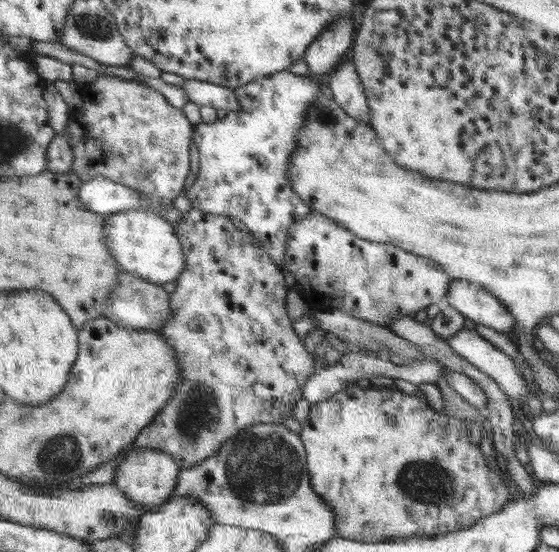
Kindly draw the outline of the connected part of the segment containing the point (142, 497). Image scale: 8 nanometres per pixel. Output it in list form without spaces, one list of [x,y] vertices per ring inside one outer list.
[[[133,449],[118,464],[117,473],[114,476],[114,484],[124,494],[131,498],[139,506],[143,506],[147,513],[155,512],[161,505],[170,500],[175,485],[178,484],[178,474],[181,467],[175,456],[153,449]]]

